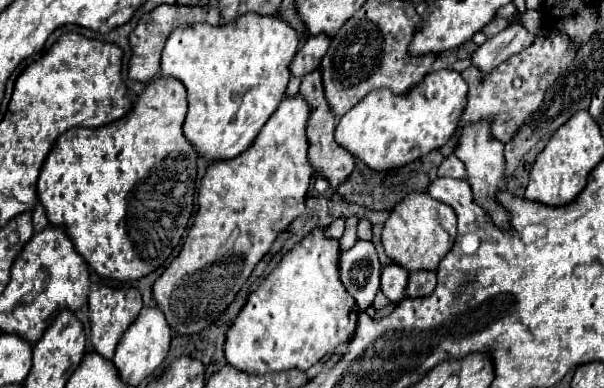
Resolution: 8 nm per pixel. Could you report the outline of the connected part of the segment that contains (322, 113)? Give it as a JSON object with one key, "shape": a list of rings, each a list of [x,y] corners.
{"shape":[[[312,70],[308,74],[302,76],[302,84],[300,84],[300,96],[310,104],[312,112],[310,112],[310,120],[308,120],[308,140],[310,140],[310,150],[308,150],[308,158],[312,160],[312,166],[318,174],[326,176],[332,184],[332,188],[336,188],[338,184],[342,184],[354,170],[354,156],[338,146],[338,142],[334,140],[334,128],[338,118],[332,116],[332,110],[328,110],[328,102],[324,98],[324,86],[322,86],[322,78],[320,78],[320,70]]]}

